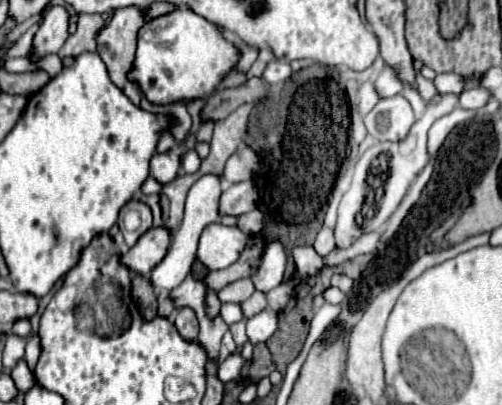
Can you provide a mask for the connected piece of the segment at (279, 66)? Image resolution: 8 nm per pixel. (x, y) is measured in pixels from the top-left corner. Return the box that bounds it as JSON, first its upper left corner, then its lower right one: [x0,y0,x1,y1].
[263,62,291,88]

